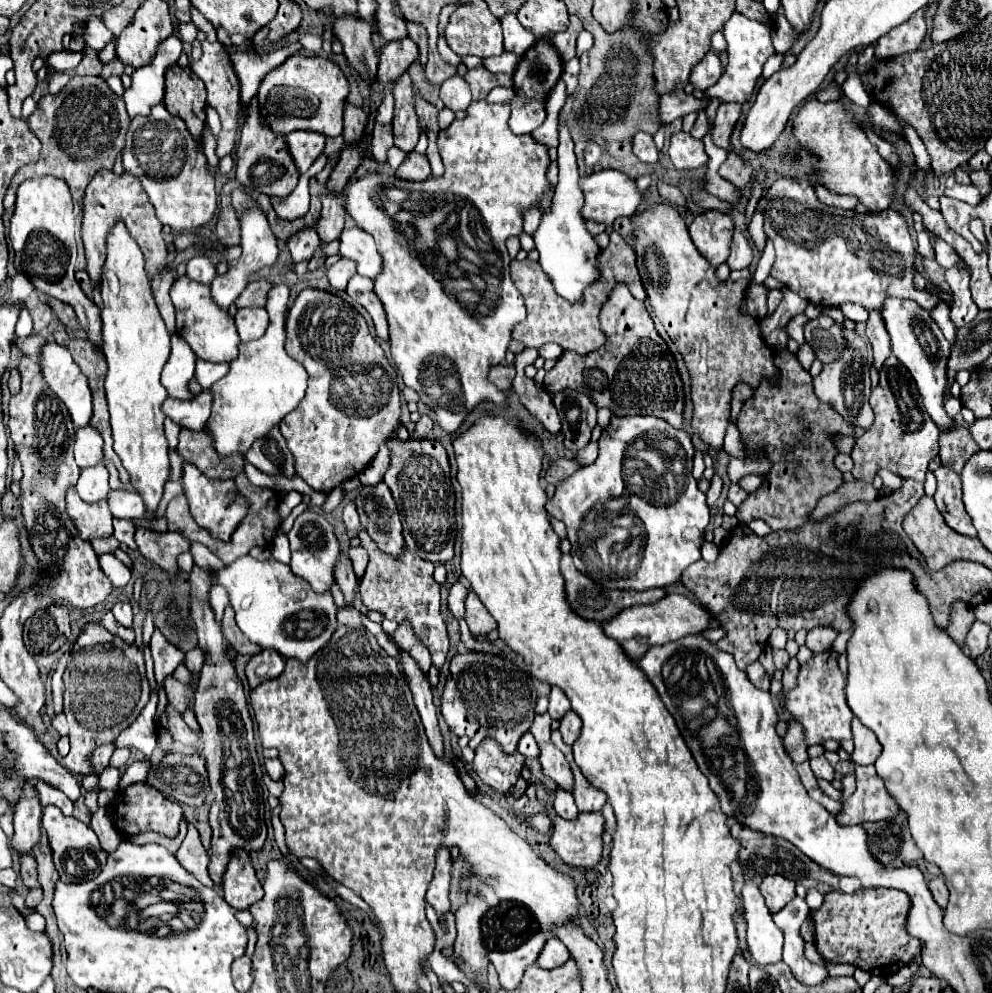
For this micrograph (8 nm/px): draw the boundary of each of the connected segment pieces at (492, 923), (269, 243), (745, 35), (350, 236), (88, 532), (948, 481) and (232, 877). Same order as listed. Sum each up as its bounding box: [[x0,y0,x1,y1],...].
[[482,901,538,951],[212,189,280,309],[704,19,774,103],[340,227,382,279],[66,487,112,539],[934,467,976,537],[222,857,262,909]]

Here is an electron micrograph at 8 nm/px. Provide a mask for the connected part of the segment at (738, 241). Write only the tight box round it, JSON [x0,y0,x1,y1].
[728,231,754,269]

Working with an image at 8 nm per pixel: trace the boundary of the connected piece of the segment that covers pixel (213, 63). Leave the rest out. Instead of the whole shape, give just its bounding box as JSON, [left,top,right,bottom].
[190,7,240,157]

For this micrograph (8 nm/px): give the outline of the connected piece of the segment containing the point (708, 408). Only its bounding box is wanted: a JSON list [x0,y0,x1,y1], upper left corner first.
[614,205,780,449]

